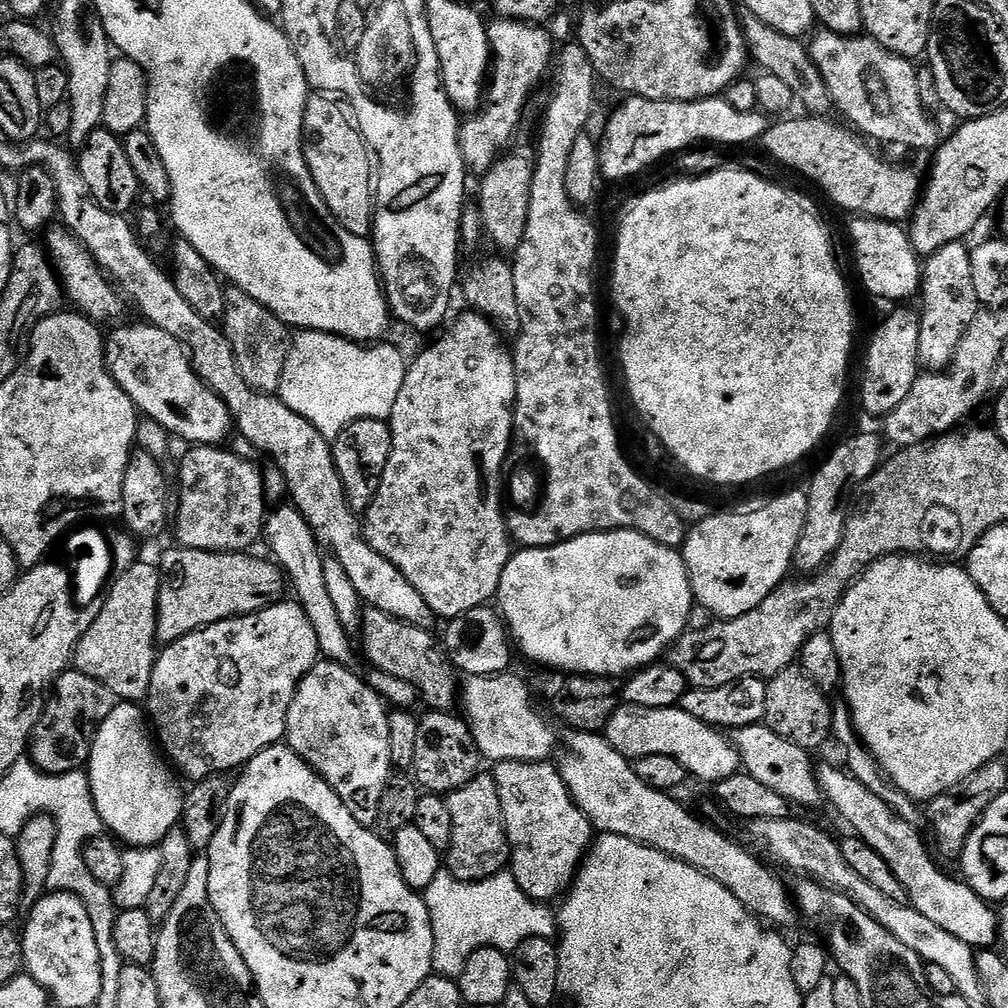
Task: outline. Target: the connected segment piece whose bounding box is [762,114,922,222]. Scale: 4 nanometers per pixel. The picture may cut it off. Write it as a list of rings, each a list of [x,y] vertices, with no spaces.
[[[801,114],[797,120],[780,118],[769,123],[762,137],[762,145],[780,164],[801,172],[808,180],[813,180],[834,203],[848,214],[859,214],[864,218],[883,218],[893,222],[904,222],[911,217],[922,192],[922,180],[908,168],[895,168],[888,160],[883,160],[875,152],[873,145],[865,137],[857,134],[843,123],[835,124],[823,115]]]

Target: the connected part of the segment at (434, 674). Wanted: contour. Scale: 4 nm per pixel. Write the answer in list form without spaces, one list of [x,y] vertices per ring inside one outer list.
[[[365,607],[362,612],[362,633],[364,632],[364,652],[368,655],[371,667],[378,672],[385,672],[394,678],[402,678],[402,682],[410,682],[414,686],[417,697],[428,703],[427,707],[432,710],[448,710],[458,700],[458,679],[447,655],[442,651],[441,645],[432,637],[433,633],[426,628],[419,628],[413,624],[402,622],[390,614],[386,614],[377,608]]]

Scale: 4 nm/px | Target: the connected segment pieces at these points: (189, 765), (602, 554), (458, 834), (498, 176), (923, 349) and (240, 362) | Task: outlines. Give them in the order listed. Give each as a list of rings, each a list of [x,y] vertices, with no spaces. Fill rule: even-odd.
[[[295,602],[271,604],[269,608],[263,608],[261,612],[255,612],[249,616],[235,616],[232,620],[210,624],[207,628],[200,628],[197,632],[191,632],[188,636],[184,636],[178,642],[167,645],[156,657],[146,697],[146,716],[154,729],[155,739],[162,749],[163,755],[167,757],[171,767],[181,777],[189,776],[189,781],[192,782],[205,780],[208,776],[231,773],[231,768],[243,769],[244,765],[249,764],[262,750],[279,744],[285,739],[288,730],[288,711],[290,702],[294,702],[296,687],[299,686],[302,677],[320,659],[320,647],[318,646],[318,636],[314,634],[314,626],[310,626],[310,618],[306,618],[303,608]]]
[[[615,528],[613,532],[591,532],[570,538],[561,544],[555,544],[549,548],[520,548],[513,555],[508,564],[502,570],[500,590],[498,593],[498,611],[510,633],[511,639],[536,664],[544,668],[557,668],[563,674],[575,674],[577,676],[606,676],[609,678],[627,677],[637,672],[639,668],[645,668],[648,664],[655,664],[660,656],[669,651],[672,645],[684,635],[688,627],[688,619],[694,605],[692,587],[688,571],[684,565],[683,555],[677,549],[662,546],[654,538],[650,538],[641,532],[633,532],[631,528]]]
[[[495,775],[474,777],[466,786],[447,793],[446,801],[453,819],[453,834],[446,851],[447,871],[462,882],[478,882],[505,871],[512,859],[512,847],[508,844]]]
[[[516,148],[505,151],[492,165],[489,172],[483,173],[480,180],[480,217],[484,227],[484,236],[492,239],[492,244],[504,254],[515,253],[516,247],[526,234],[526,218],[530,214],[530,186],[534,182],[536,157],[533,149]]]
[[[955,240],[950,242],[950,246],[942,246],[942,250],[927,257],[922,268],[924,308],[919,309],[918,350],[921,365],[928,370],[940,370],[951,365],[958,342],[982,308],[978,294],[974,294],[972,254],[969,245],[966,245],[967,243]]]
[[[235,286],[224,288],[224,318],[222,331],[230,342],[230,350],[242,378],[254,390],[269,394],[279,393],[282,370],[286,366],[290,329],[266,306]]]

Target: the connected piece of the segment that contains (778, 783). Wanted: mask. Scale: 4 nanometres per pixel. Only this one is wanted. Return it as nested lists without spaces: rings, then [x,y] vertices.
[[[761,722],[751,724],[745,728],[735,729],[730,736],[732,745],[738,750],[743,771],[749,772],[758,782],[763,782],[768,789],[782,794],[789,805],[800,808],[816,808],[822,795],[819,782],[816,781],[816,768],[812,762],[809,749],[802,746],[794,746],[794,742],[786,742],[774,730],[770,730],[768,725]]]

